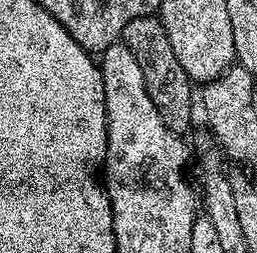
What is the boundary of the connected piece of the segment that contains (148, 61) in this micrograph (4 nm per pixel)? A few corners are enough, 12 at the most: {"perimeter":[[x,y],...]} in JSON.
{"perimeter":[[129,20],[121,41],[157,116],[186,135],[197,98],[163,23]]}

